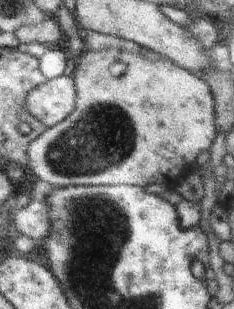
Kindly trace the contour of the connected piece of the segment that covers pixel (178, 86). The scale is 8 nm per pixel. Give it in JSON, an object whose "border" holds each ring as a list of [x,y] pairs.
{"border":[[[85,49],[76,59],[73,81],[76,91],[74,110],[61,123],[46,127],[46,130],[27,146],[28,162],[26,166],[30,167],[30,170],[39,179],[49,182],[53,188],[104,184],[138,184],[142,188],[150,188],[152,180],[156,183],[170,180],[170,184],[174,184],[174,180],[182,180],[182,174],[195,167],[198,155],[204,150],[209,150],[218,133],[215,123],[215,100],[208,83],[200,76],[188,72],[170,60],[148,60],[140,54],[118,52],[118,50],[96,52]]]}

